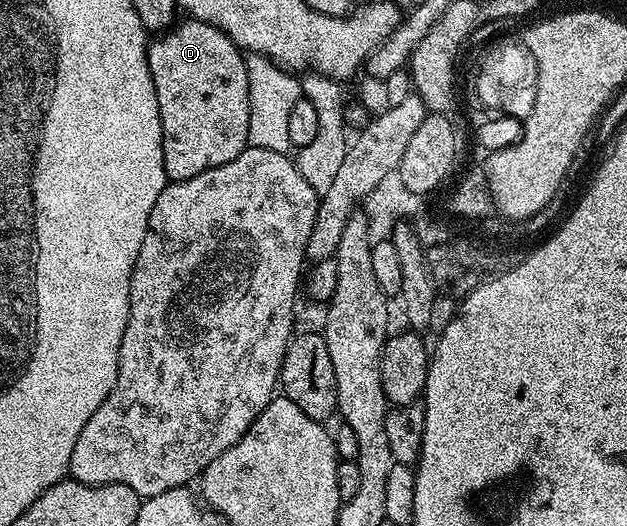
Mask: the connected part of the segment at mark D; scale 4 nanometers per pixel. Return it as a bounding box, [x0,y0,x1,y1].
[147,19,251,182]

